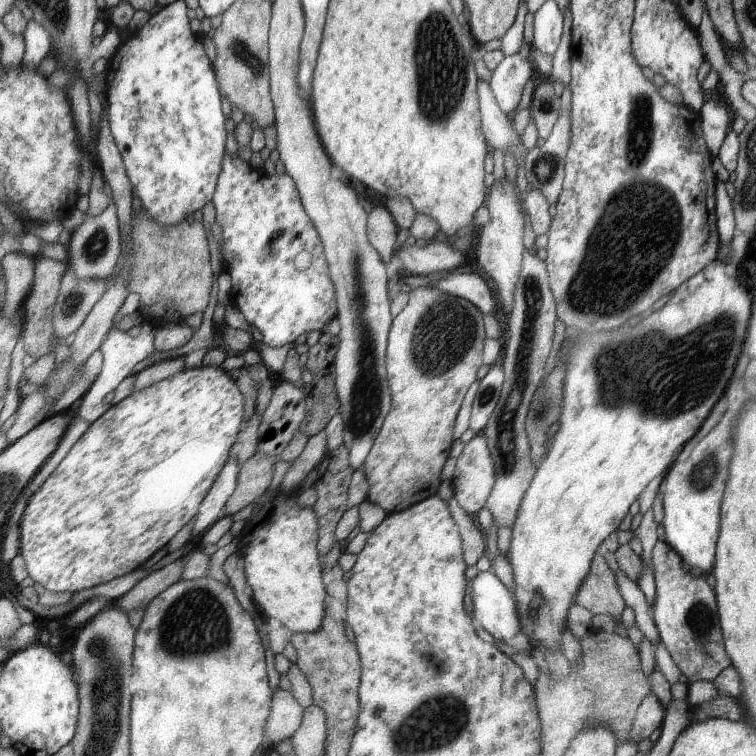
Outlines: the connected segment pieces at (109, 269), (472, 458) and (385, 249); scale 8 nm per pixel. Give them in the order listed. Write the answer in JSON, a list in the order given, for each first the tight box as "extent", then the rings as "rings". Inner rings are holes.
[{"extent":[68,204,121,280],"rings":[[[111,204],[100,215],[86,212],[84,223],[72,231],[68,266],[75,271],[79,280],[106,279],[115,270],[121,258],[121,236],[117,220],[116,206]]]},{"extent":[451,434,495,517],"rings":[[[478,434],[457,457],[451,479],[453,498],[468,515],[475,517],[486,505],[495,481],[495,463],[487,439],[484,434]]]},{"extent":[369,206,398,263],"rings":[[[384,206],[372,208],[369,215],[369,240],[381,254],[382,261],[388,263],[393,256],[398,228]]]}]

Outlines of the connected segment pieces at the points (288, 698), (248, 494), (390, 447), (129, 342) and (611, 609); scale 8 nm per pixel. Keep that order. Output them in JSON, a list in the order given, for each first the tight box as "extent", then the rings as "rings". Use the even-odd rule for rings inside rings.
[{"extent":[266,690,303,747],"rings":[[[286,690],[274,694],[273,712],[266,724],[266,743],[275,747],[279,743],[291,740],[303,720],[303,707]]]},{"extent":[224,452,272,516],"rings":[[[256,452],[239,468],[237,488],[224,506],[226,516],[232,516],[256,503],[272,482],[272,460]]]},{"extent":[363,286,484,514],"rings":[[[430,286],[416,288],[408,296],[408,304],[394,320],[393,328],[389,329],[387,342],[391,412],[386,416],[386,428],[382,428],[378,444],[373,445],[363,465],[369,485],[367,501],[384,509],[386,514],[402,511],[436,494],[440,487],[440,470],[452,444],[452,428],[455,428],[467,392],[476,381],[484,348],[483,315],[476,305]]]},{"extent":[79,320,157,423],"rings":[[[143,320],[139,326],[141,328],[140,334],[132,338],[127,332],[119,330],[117,328],[118,326],[114,325],[108,332],[104,343],[100,346],[99,350],[102,350],[103,355],[103,368],[100,374],[98,374],[98,378],[96,378],[90,386],[90,391],[83,397],[84,401],[79,412],[86,421],[90,423],[96,421],[109,406],[102,403],[104,396],[114,391],[121,381],[130,376],[130,371],[137,363],[152,356],[155,352],[156,348],[153,340],[156,336],[157,325],[150,321]]]},{"extent":[575,554,628,636],"rings":[[[598,554],[594,556],[593,568],[590,568],[575,602],[590,611],[592,615],[610,616],[615,621],[615,633],[627,636],[628,630],[622,622],[624,600],[618,588],[614,572],[606,564],[603,556]]]}]

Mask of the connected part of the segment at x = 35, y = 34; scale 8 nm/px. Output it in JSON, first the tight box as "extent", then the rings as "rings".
{"extent":[23,19,53,70],"rings":[[[32,19],[25,33],[27,43],[27,54],[23,61],[24,69],[37,70],[44,58],[52,52],[53,37],[50,30],[39,21]]]}

